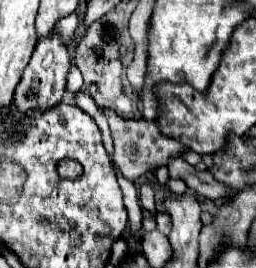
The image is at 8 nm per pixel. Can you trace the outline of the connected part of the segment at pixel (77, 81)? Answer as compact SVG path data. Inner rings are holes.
M71 64L69 76L67 76L67 90L69 90L69 92L79 92L81 86L83 86L83 76L81 76L77 64Z

